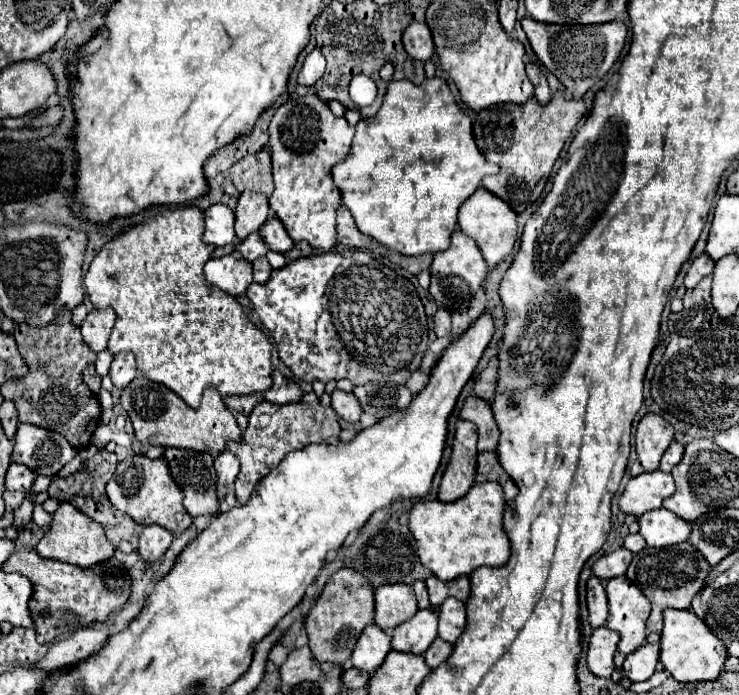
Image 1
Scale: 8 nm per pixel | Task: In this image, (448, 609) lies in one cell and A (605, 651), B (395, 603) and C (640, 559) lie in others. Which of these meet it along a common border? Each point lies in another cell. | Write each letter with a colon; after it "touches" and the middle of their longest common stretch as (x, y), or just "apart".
A: apart
B: apart
C: apart

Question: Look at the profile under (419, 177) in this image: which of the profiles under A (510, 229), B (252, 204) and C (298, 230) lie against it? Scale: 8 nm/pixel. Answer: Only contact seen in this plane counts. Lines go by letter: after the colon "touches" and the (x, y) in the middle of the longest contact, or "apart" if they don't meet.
A: touches (462, 203)
B: apart
C: touches (336, 163)

